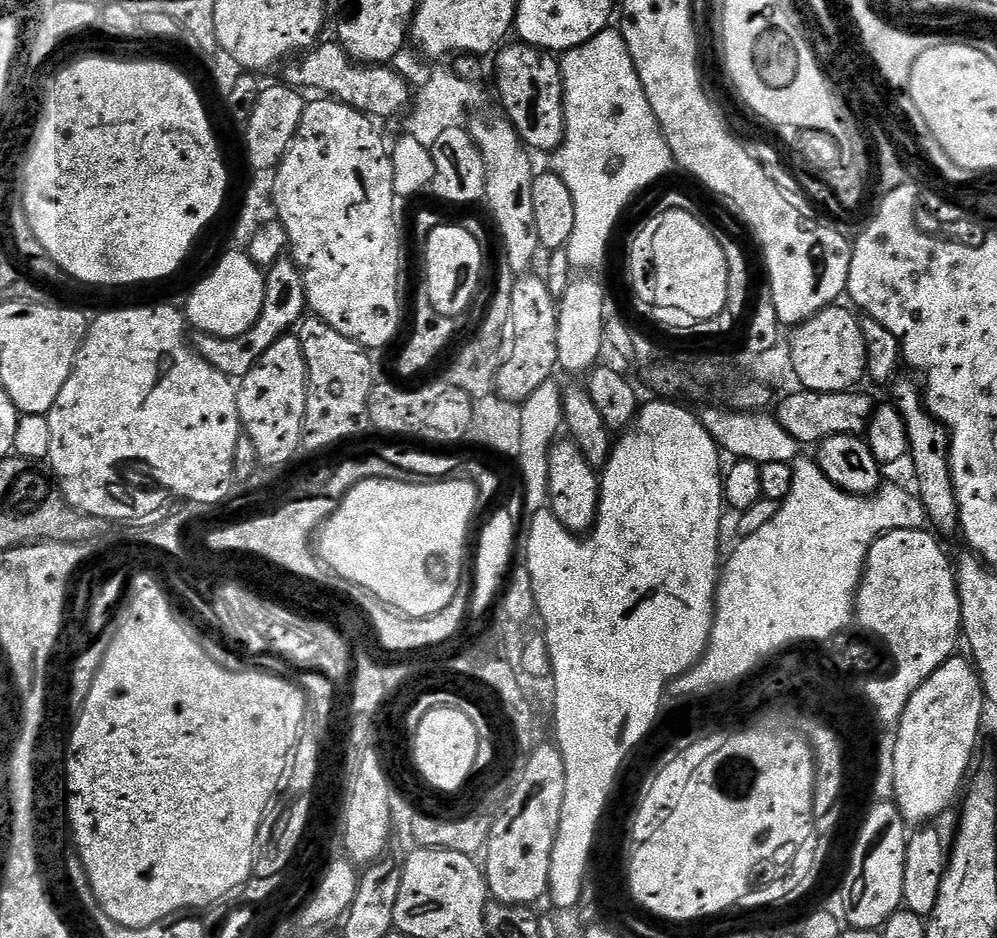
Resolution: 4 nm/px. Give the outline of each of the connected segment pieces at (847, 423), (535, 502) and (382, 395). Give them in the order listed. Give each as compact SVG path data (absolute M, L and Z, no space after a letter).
M799 390L792 392L780 405L774 408L776 420L782 428L797 440L800 446L819 445L821 440L837 436L838 434L863 435L867 431L872 418L874 403L871 398L860 393L860 390L847 392L809 392Z
M557 379L544 382L536 392L521 405L522 431L518 463L524 480L525 517L541 515L548 508L549 498L549 450L559 437L559 430L564 426L564 401L561 385Z
M441 382L407 392L396 384L377 383L370 394L368 418L371 427L392 436L417 436L432 444L456 444L473 431L474 400L466 390Z

